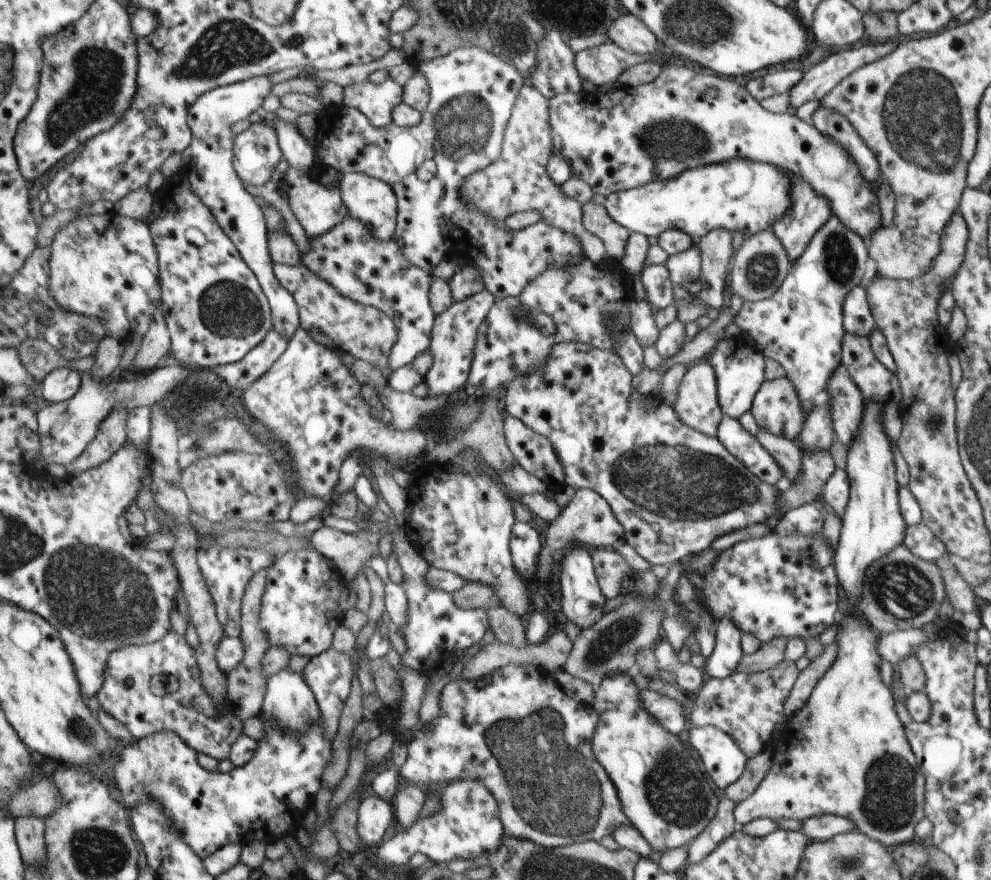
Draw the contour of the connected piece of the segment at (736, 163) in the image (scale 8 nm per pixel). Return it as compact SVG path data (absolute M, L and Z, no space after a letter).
M737 157L730 161L685 169L671 178L646 182L643 186L608 194L603 206L606 213L630 233L657 237L667 229L679 229L690 235L692 240L698 240L713 229L725 229L731 236L734 232L742 232L743 238L770 229L774 222L789 212L792 198L790 178L778 167Z

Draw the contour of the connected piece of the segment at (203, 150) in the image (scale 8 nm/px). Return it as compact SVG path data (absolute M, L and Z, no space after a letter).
M267 75L219 87L199 97L199 100L190 106L188 123L194 134L194 141L191 142L182 154L182 169L190 172L193 186L195 186L193 190L200 195L203 202L206 202L207 206L214 212L215 218L218 219L223 230L226 231L231 240L238 246L239 252L246 259L251 270L254 270L259 282L262 283L263 290L266 291L267 298L270 299L275 330L287 340L291 340L302 326L300 308L293 294L280 283L275 274L275 262L272 259L270 251L270 230L266 223L264 210L255 202L254 196L247 192L245 188L246 184L242 181L242 178L234 167L234 140L237 134L234 126L243 119L249 119L251 114L263 106L265 98L271 95L271 88L273 88L273 82L271 82L271 78Z

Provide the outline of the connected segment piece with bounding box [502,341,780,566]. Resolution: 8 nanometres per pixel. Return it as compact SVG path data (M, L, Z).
M577 341L558 342L550 350L549 357L543 364L530 373L523 373L514 376L503 388L503 404L507 414L521 419L521 422L530 429L533 429L538 435L544 436L553 447L553 452L561 463L564 474L564 484L571 486L575 490L591 489L594 490L607 504L624 530L623 540L637 555L646 560L650 565L670 566L673 563L681 562L693 553L700 553L703 548L709 547L709 544L737 528L745 528L749 524L761 524L766 522L778 512L778 486L759 480L759 477L751 472L747 466L736 459L718 441L716 437L701 434L699 431L688 427L676 414L675 410L667 406L661 394L649 395L639 394L631 386L633 376L624 366L622 359L618 357L615 351L611 349L598 349L589 346L587 343Z

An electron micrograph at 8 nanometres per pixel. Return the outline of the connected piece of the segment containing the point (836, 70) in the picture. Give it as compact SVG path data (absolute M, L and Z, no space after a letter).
M862 41L860 44L852 46L849 50L845 50L834 55L825 58L824 60L807 65L805 72L801 77L801 80L797 84L794 84L791 89L788 90L788 110L795 110L798 106L801 106L803 102L807 100L820 100L830 92L830 90L839 84L839 81L851 74L856 68L869 64L878 58L881 58L885 53L888 53L893 47L895 42L888 41L880 44L867 44L867 41Z

